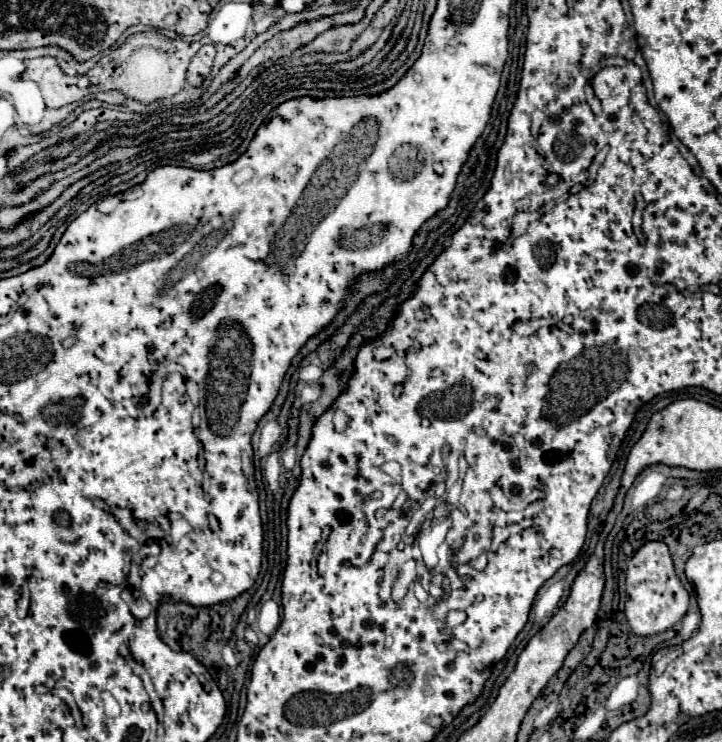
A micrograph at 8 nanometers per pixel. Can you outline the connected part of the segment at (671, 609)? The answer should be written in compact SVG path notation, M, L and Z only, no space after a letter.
M665 542L643 544L627 564L625 618L637 636L651 636L679 624L689 608L689 594L675 576L673 560Z

